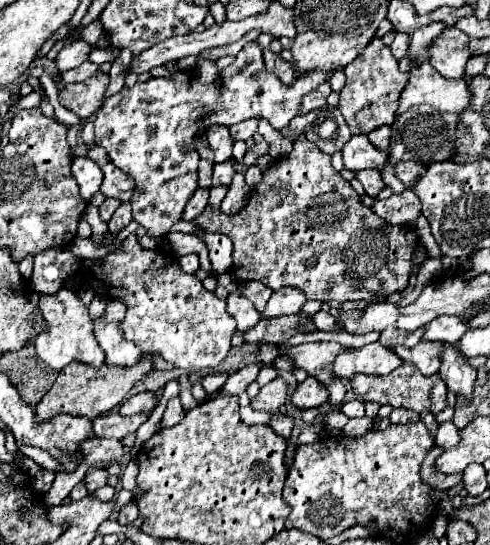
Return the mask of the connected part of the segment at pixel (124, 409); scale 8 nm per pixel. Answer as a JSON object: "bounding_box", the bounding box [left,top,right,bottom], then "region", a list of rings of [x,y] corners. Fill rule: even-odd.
{"bounding_box":[119,392,157,416],"region":[[[139,392],[125,400],[119,408],[121,416],[131,416],[131,414],[145,414],[151,412],[157,406],[157,394],[155,392]]]}

